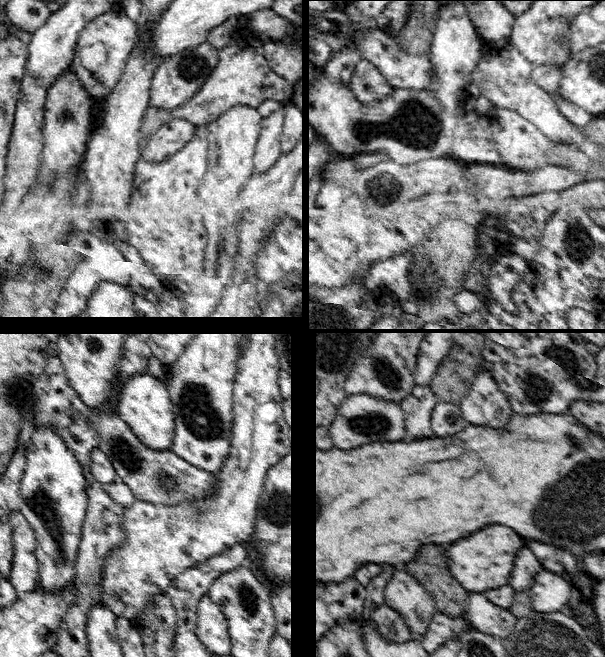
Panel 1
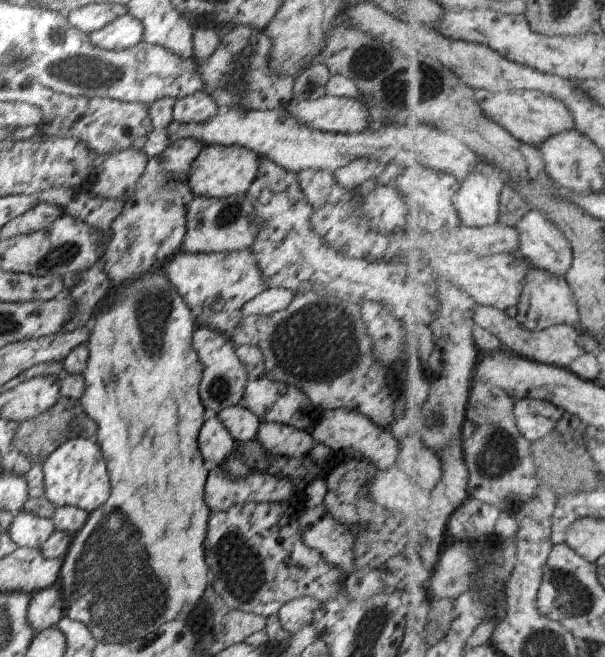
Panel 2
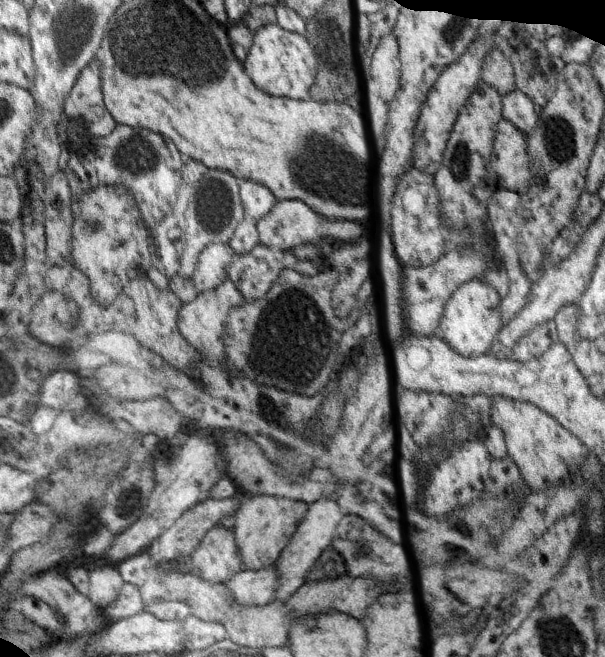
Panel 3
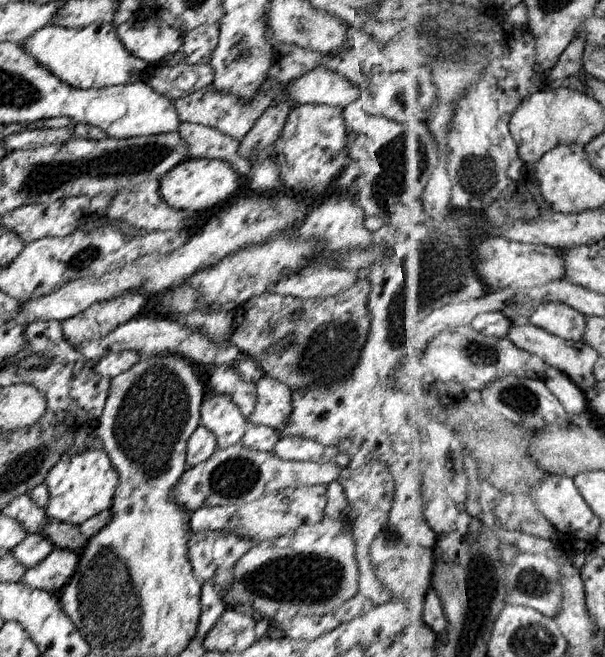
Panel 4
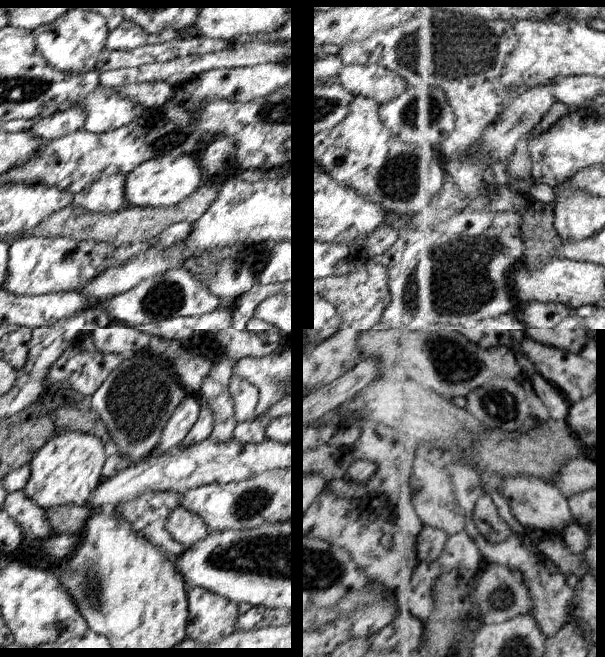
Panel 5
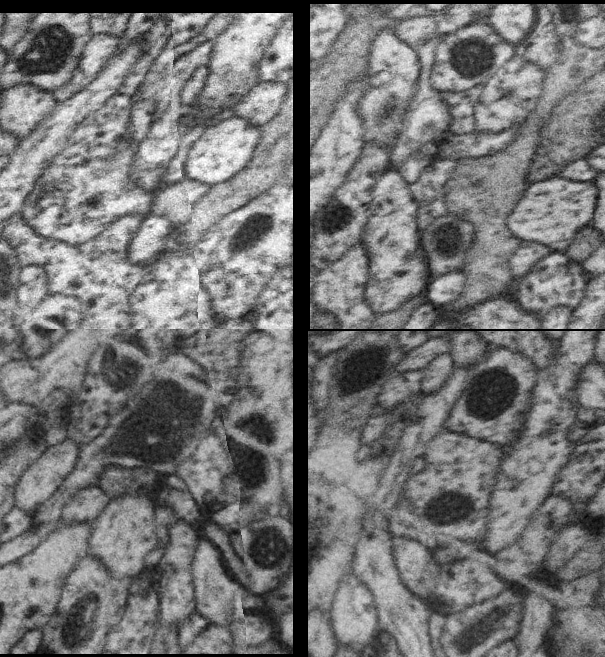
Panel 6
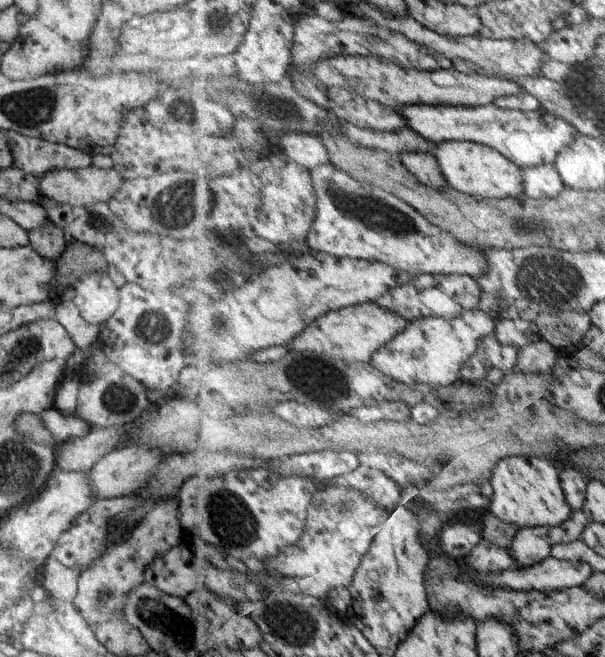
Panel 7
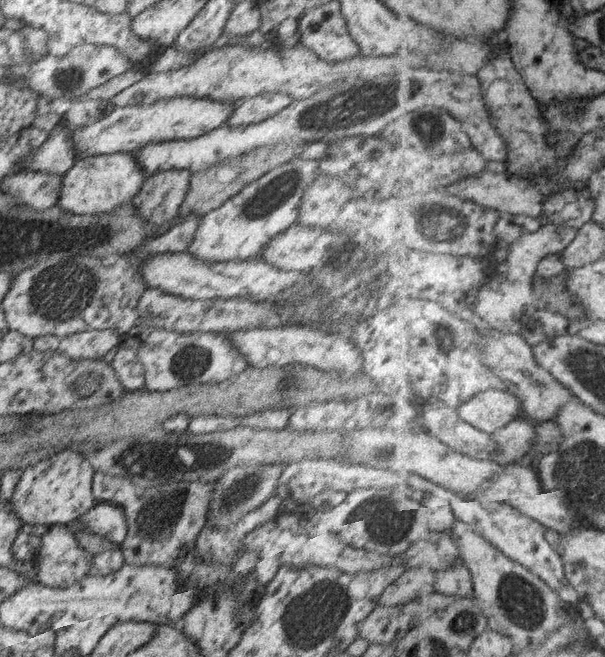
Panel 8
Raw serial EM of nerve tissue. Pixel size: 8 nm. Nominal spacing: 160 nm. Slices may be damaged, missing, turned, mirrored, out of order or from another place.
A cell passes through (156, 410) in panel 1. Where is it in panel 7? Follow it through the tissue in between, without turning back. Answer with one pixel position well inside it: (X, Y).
(475, 169)

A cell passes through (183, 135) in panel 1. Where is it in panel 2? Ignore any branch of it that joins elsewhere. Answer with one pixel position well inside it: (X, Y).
(478, 204)

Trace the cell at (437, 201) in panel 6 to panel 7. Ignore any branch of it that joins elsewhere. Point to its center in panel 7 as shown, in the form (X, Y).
(490, 354)

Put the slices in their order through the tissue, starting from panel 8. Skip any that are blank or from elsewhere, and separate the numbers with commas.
8, 7, 6, 5, 4, 3, 2, 1

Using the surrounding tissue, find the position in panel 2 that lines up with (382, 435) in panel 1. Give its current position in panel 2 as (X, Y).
(200, 379)

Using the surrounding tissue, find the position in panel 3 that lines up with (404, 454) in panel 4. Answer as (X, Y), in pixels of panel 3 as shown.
(161, 367)

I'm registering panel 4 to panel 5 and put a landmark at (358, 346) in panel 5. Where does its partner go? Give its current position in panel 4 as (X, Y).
(370, 358)

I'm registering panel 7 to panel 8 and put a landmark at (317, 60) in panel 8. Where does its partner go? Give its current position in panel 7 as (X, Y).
(286, 50)

